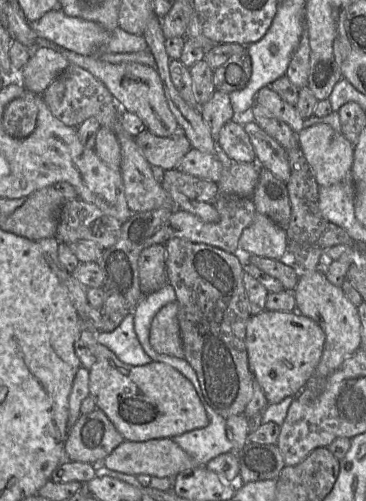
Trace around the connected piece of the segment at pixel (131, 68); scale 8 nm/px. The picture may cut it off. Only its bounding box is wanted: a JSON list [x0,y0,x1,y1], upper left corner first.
[35,36,180,137]

